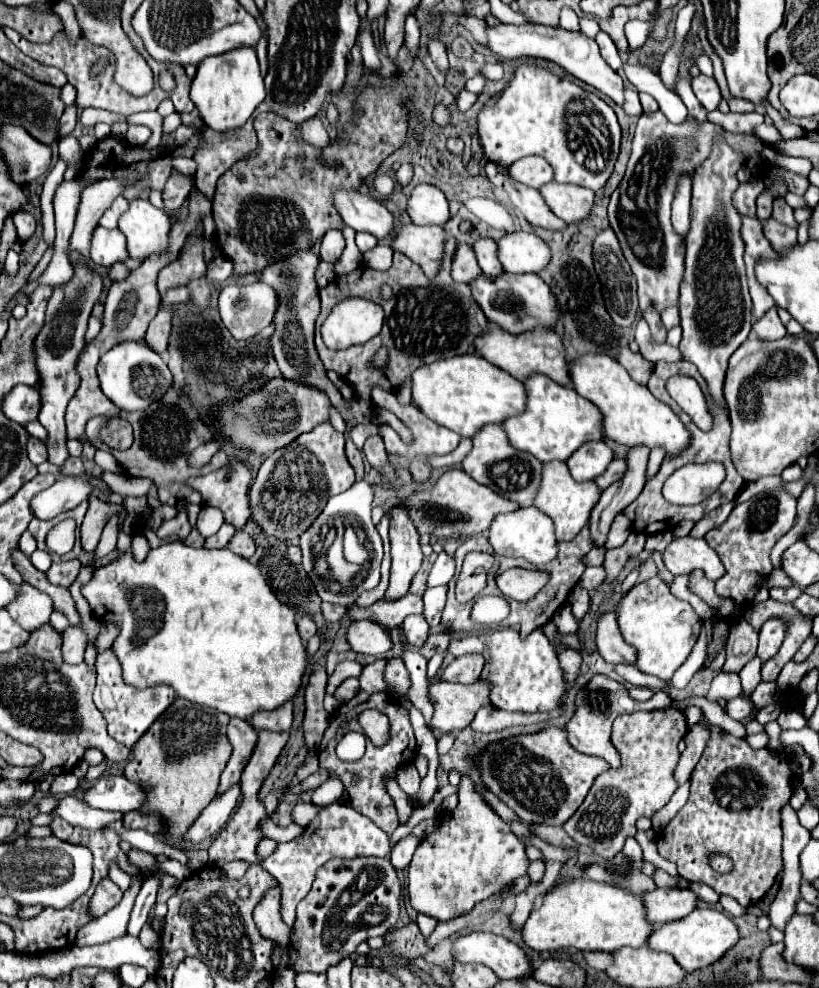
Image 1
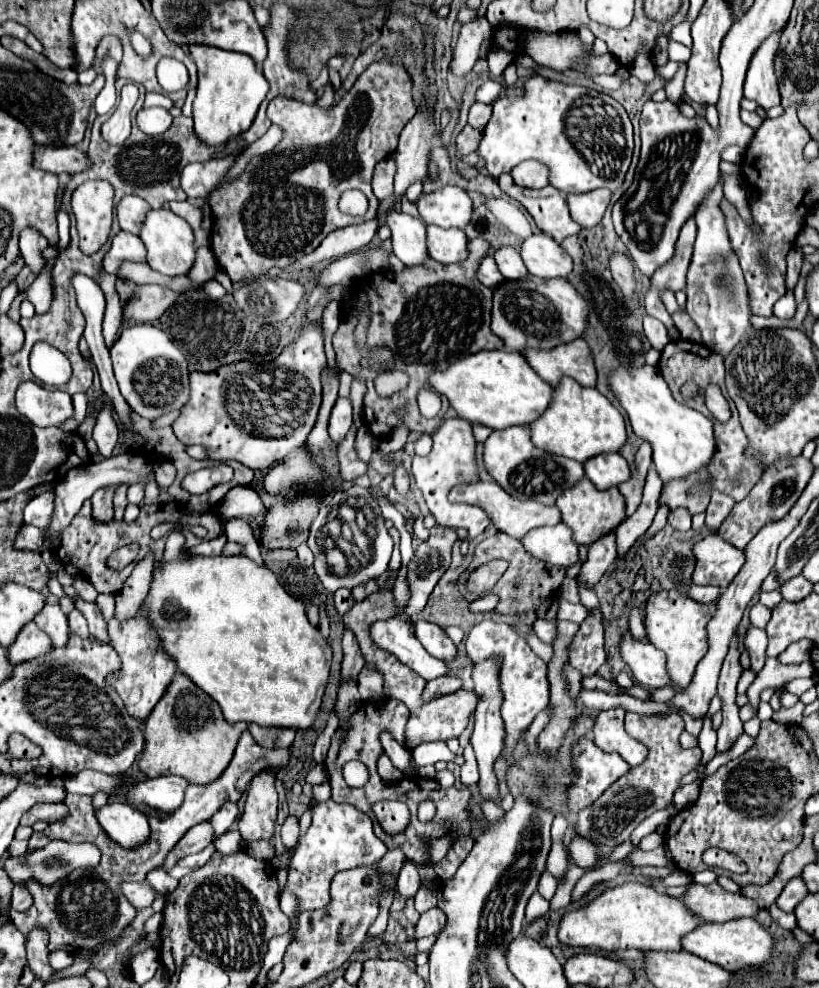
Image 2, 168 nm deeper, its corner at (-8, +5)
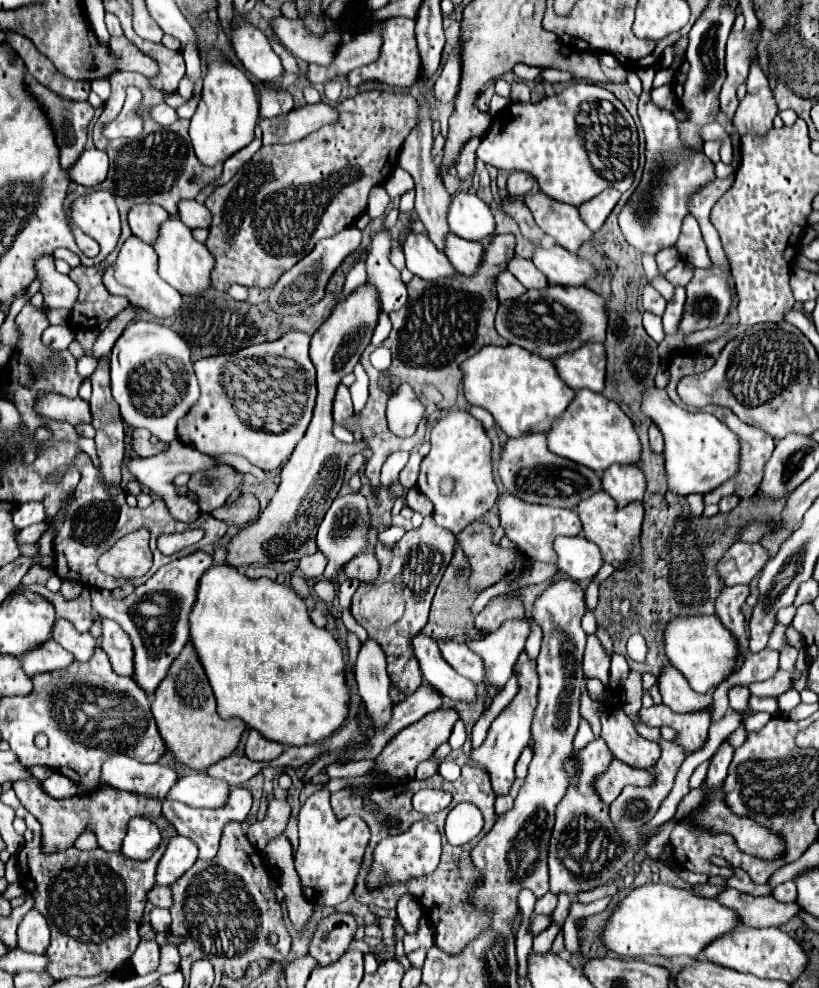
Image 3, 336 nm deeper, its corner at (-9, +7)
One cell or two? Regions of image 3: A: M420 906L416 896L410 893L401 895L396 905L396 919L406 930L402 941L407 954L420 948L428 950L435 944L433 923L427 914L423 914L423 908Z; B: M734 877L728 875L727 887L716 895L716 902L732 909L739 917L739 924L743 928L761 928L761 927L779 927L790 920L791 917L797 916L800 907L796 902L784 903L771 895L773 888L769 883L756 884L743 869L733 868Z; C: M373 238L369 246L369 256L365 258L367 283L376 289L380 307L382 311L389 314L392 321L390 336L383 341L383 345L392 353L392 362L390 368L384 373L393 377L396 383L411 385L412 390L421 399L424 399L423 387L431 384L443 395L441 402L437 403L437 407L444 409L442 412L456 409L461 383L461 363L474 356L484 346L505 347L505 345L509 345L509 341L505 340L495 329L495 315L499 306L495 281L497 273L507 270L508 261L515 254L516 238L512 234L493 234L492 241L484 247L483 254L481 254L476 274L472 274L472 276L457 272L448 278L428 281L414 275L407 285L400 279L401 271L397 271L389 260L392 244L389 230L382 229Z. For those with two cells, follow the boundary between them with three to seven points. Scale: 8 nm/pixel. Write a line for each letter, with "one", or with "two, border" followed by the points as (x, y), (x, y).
A: two, border (422, 913), (417, 923), (417, 929), (414, 932), (406, 933)
B: two, border (727, 887), (732, 886), (754, 895), (770, 894)
C: two, border (406, 285), (406, 302), (396, 310), (391, 310), (388, 313)

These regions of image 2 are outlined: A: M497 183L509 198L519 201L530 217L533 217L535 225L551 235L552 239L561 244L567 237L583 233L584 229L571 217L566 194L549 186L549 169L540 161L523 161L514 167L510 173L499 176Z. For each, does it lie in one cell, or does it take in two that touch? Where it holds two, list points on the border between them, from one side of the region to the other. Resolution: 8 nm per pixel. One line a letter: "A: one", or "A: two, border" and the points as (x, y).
A: two, border (510, 173), (512, 180), (519, 186), (541, 188), (546, 184), (548, 185)

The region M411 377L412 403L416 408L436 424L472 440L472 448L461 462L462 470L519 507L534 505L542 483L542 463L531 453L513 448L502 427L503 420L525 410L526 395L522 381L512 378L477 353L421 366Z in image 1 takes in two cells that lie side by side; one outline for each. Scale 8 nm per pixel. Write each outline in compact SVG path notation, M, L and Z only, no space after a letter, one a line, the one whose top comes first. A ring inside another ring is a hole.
M477 353L441 359L421 366L411 375L412 403L435 422L461 437L472 438L485 424L502 425L503 420L525 410L526 395L522 381L496 368Z
M485 424L471 438L472 448L461 462L462 470L473 480L491 488L499 496L519 504L519 507L531 507L542 483L542 463L528 452L521 452L509 444L502 425Z

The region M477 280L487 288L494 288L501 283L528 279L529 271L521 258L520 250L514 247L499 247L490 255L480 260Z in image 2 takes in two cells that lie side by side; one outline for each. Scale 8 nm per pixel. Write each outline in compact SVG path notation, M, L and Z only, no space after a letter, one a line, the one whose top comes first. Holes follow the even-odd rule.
M499 247L494 250L493 258L505 280L517 281L528 279L530 276L529 271L525 268L525 262L521 258L520 250L514 249L514 247Z
M493 253L483 256L476 275L477 280L487 288L497 287L506 281L501 271L499 271L495 258L493 258Z

